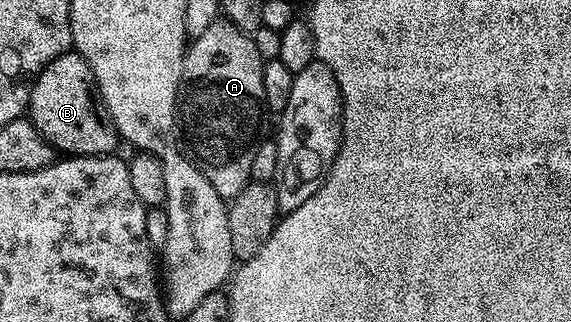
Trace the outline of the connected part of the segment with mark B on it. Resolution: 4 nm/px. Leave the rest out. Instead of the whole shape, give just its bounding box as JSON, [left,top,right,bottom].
[27,50,118,156]

